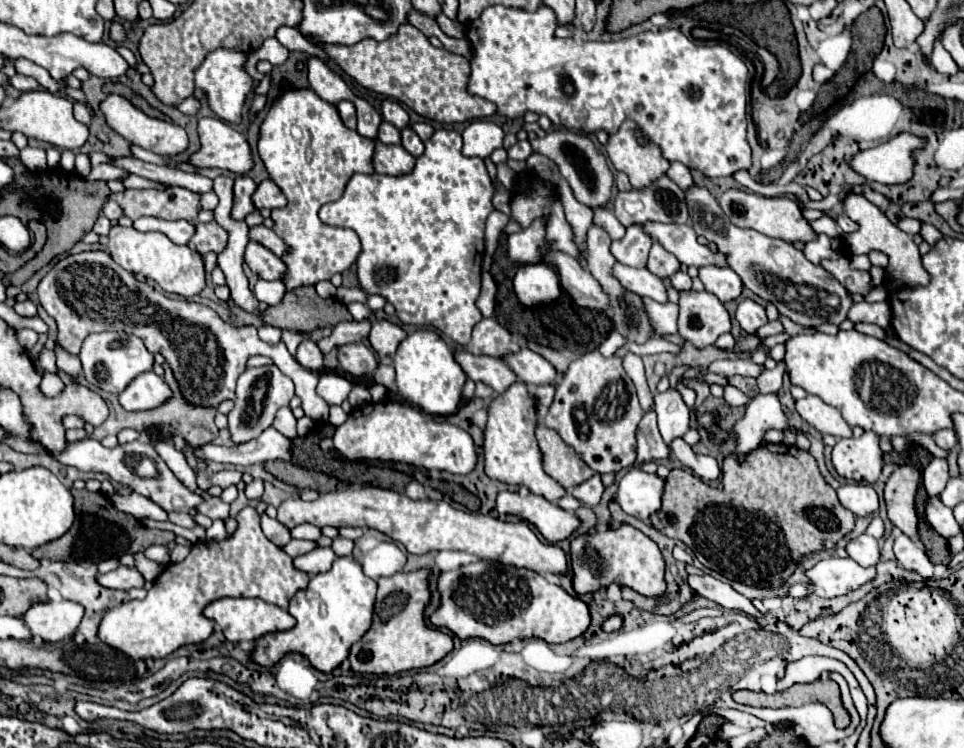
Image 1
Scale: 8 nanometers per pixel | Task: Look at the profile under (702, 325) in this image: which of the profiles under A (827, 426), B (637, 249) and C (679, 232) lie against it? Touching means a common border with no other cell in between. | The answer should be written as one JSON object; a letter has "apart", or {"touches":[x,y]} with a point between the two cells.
{"A":"apart","B":"apart","C":"apart"}

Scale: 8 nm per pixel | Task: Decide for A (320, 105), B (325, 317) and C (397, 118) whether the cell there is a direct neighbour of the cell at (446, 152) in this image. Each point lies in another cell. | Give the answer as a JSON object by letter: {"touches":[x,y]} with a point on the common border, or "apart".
{"A":{"touches":[344,227]},"B":{"touches":[340,300]},"C":"apart"}

